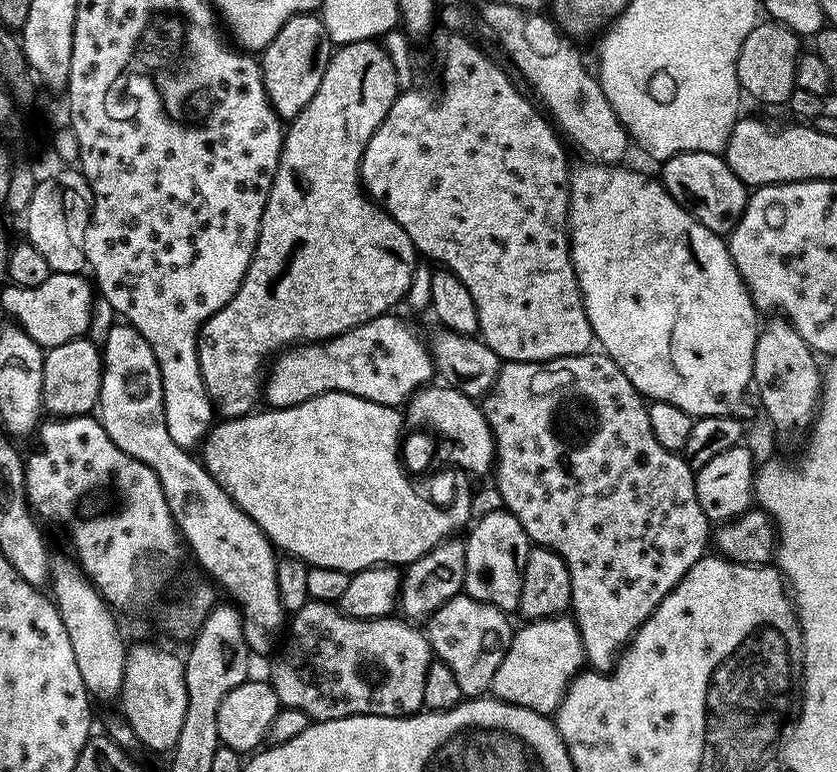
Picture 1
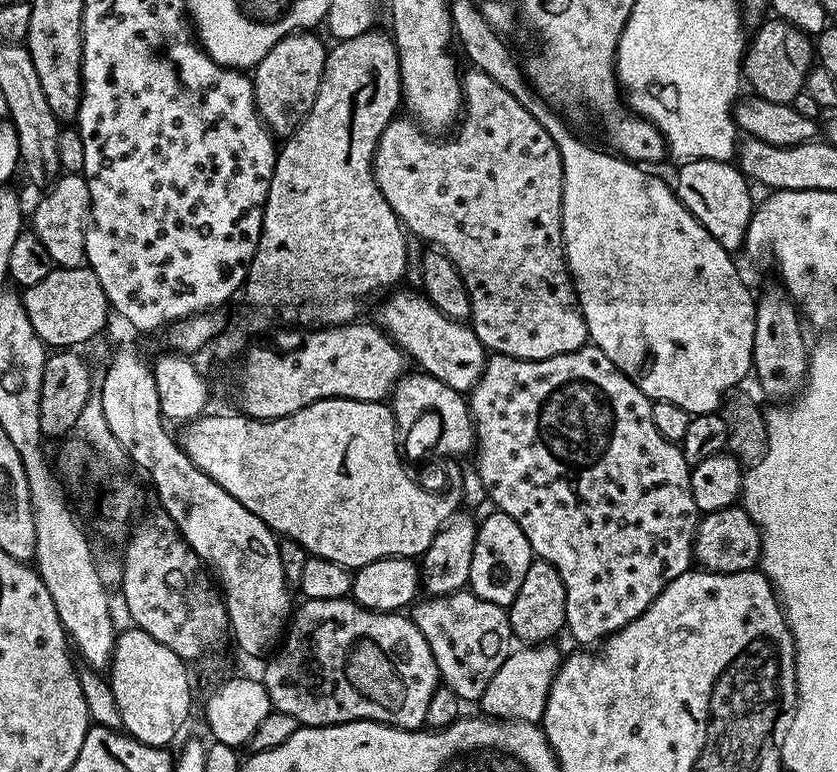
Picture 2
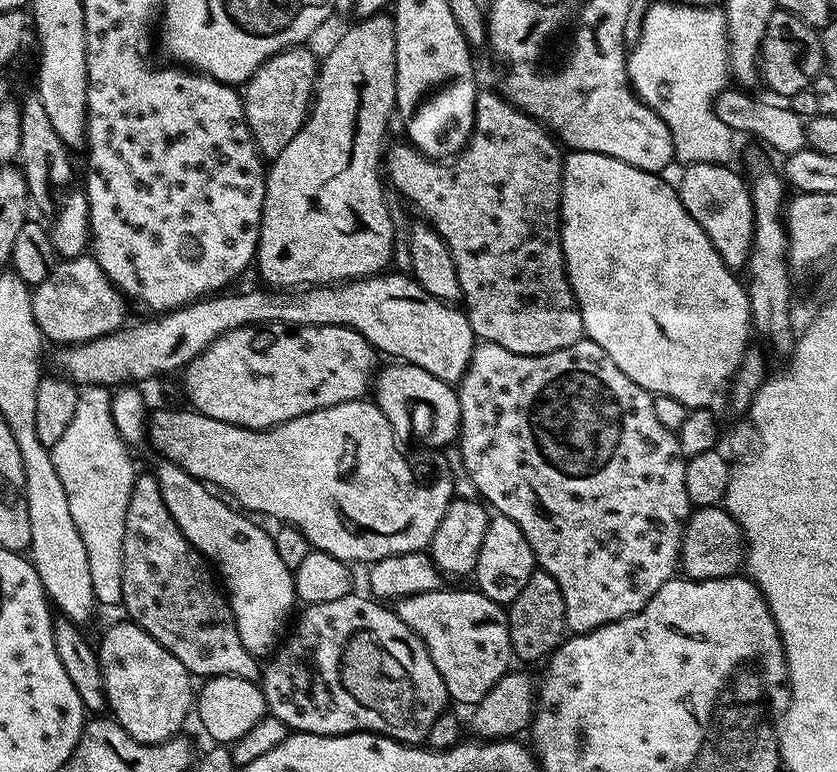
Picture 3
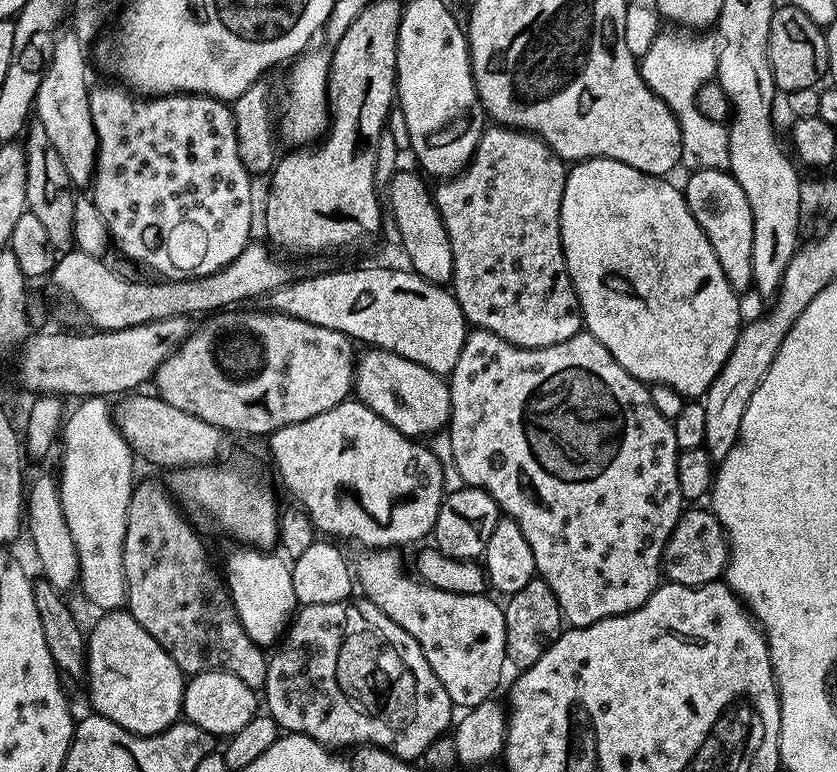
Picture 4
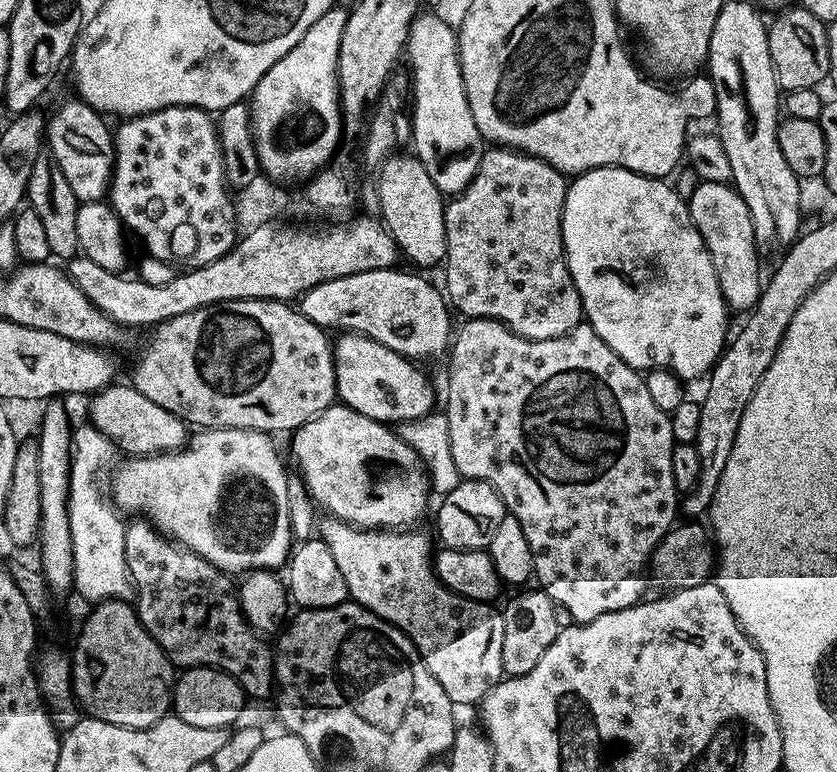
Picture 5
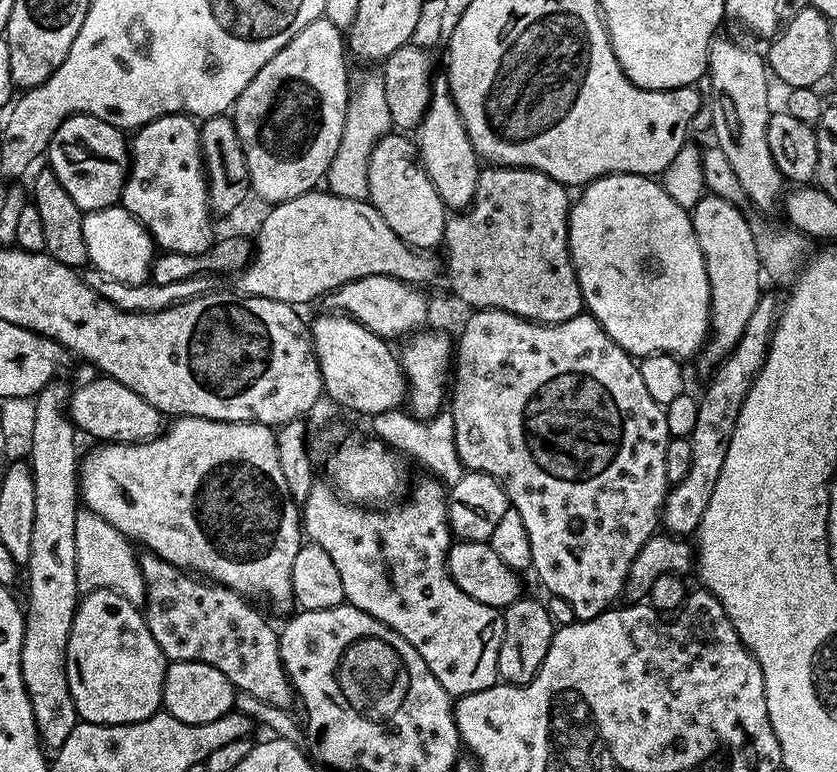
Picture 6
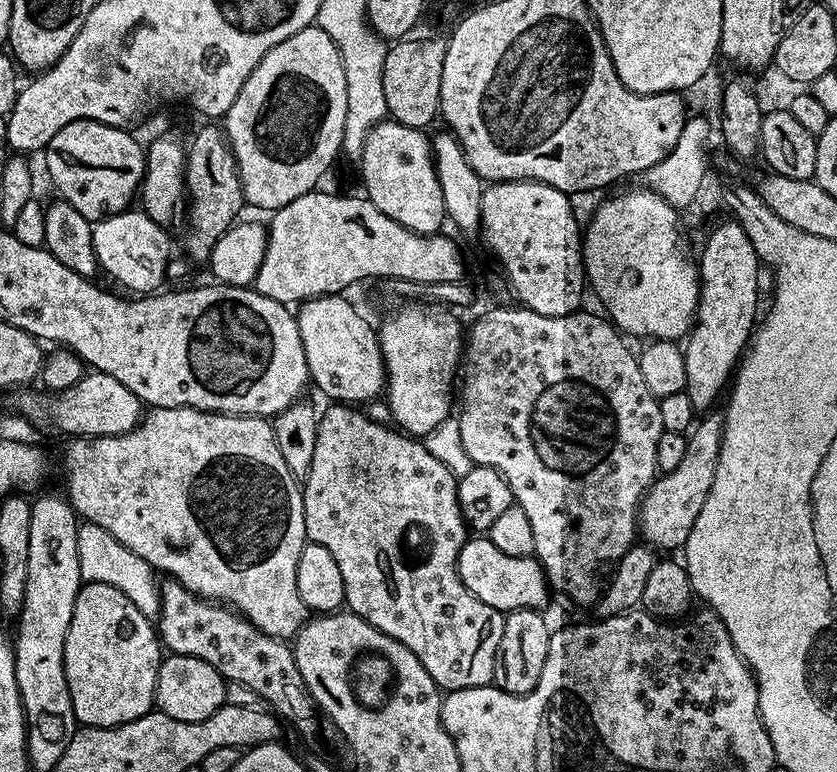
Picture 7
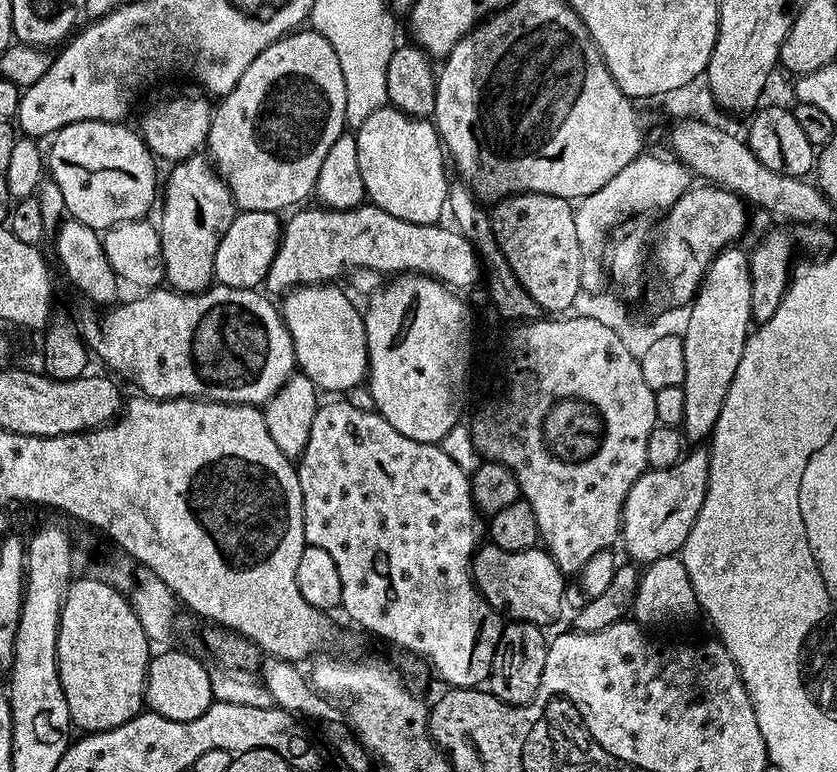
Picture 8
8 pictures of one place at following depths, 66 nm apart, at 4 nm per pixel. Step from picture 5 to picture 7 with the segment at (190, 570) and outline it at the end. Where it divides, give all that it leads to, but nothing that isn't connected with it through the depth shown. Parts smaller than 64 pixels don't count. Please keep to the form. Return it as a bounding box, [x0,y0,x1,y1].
[158,578,318,736]

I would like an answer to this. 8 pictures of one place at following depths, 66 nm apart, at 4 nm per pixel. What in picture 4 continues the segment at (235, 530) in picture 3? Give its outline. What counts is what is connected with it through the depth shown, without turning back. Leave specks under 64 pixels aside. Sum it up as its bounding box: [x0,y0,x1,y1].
[222,546,298,649]

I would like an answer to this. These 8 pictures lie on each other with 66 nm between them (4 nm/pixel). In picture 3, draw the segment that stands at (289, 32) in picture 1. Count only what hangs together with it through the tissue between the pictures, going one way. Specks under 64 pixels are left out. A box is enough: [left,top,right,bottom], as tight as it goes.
[243,46,318,162]

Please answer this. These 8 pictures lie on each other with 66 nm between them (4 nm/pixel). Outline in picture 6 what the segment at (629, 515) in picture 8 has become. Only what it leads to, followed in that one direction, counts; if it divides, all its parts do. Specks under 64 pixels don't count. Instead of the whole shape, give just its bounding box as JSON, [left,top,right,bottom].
[662,294,781,538]

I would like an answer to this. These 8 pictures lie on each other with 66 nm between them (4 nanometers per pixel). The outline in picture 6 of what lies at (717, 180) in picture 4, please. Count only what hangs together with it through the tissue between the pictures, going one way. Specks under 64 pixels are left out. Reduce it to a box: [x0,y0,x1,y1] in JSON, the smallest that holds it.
[690,194,762,370]

